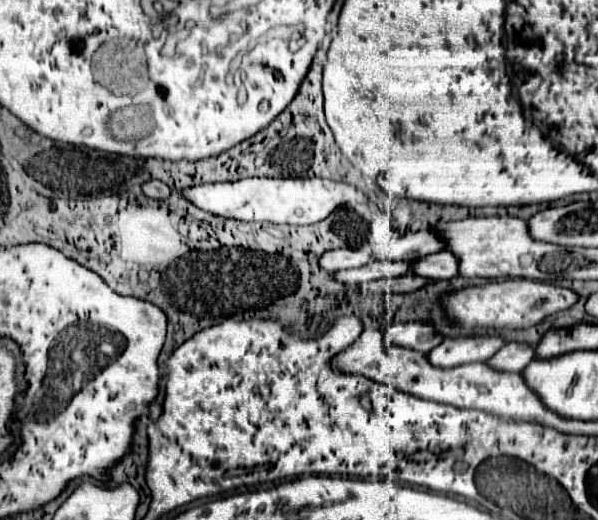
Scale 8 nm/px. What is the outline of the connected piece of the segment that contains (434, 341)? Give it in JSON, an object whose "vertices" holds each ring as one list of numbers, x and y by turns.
{"vertices":[[407,321,399,325,391,325,385,335,385,343,395,343,399,347,417,349,429,353,443,341,439,333,435,333,433,323,429,321]]}

